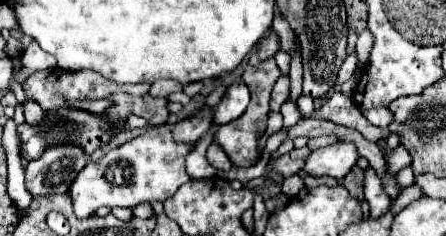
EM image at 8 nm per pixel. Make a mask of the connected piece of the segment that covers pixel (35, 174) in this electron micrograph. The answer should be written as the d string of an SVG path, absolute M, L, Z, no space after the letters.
M77 145L49 147L25 169L25 187L31 195L67 193L71 181L87 163L87 155Z

